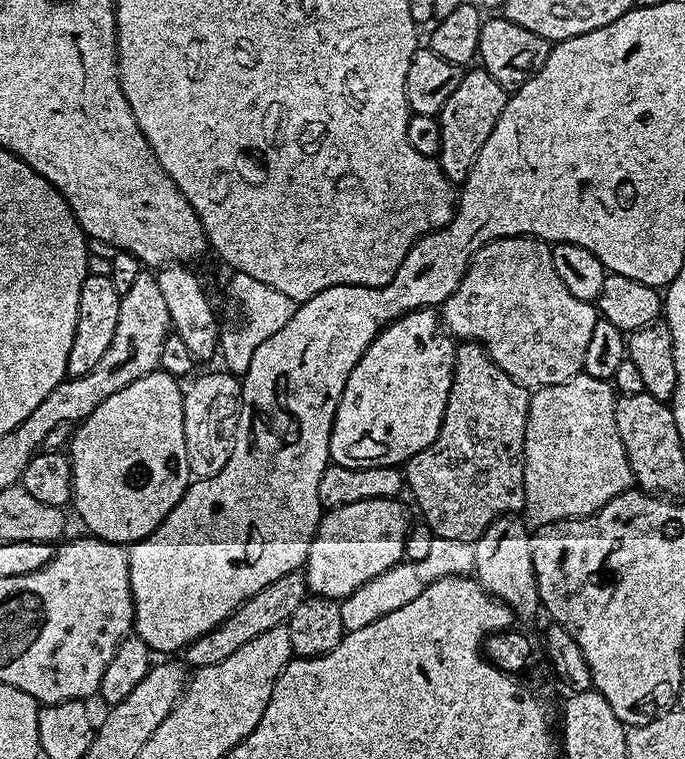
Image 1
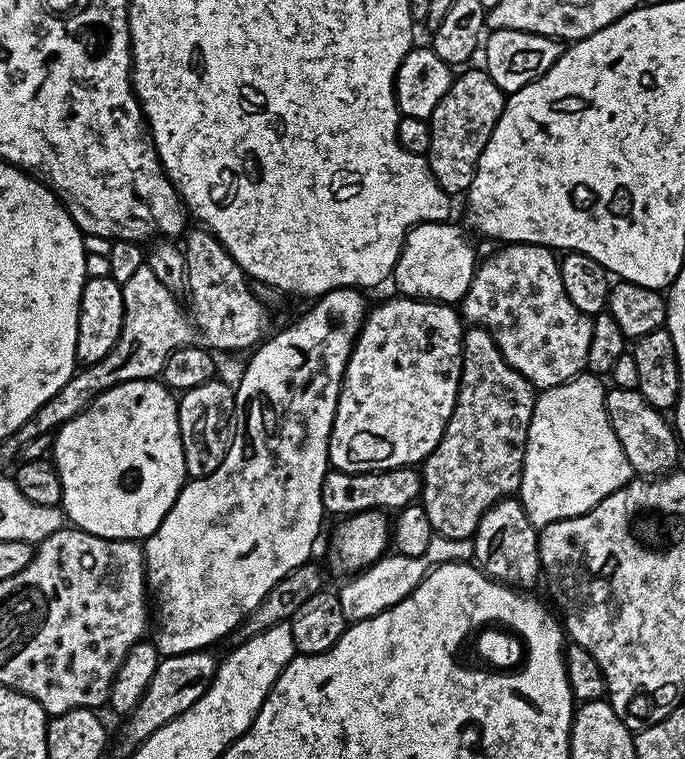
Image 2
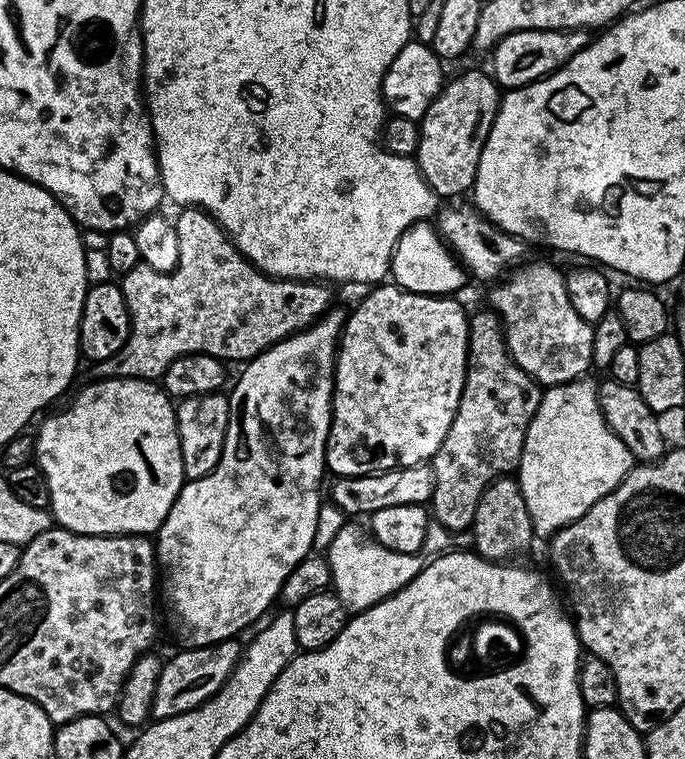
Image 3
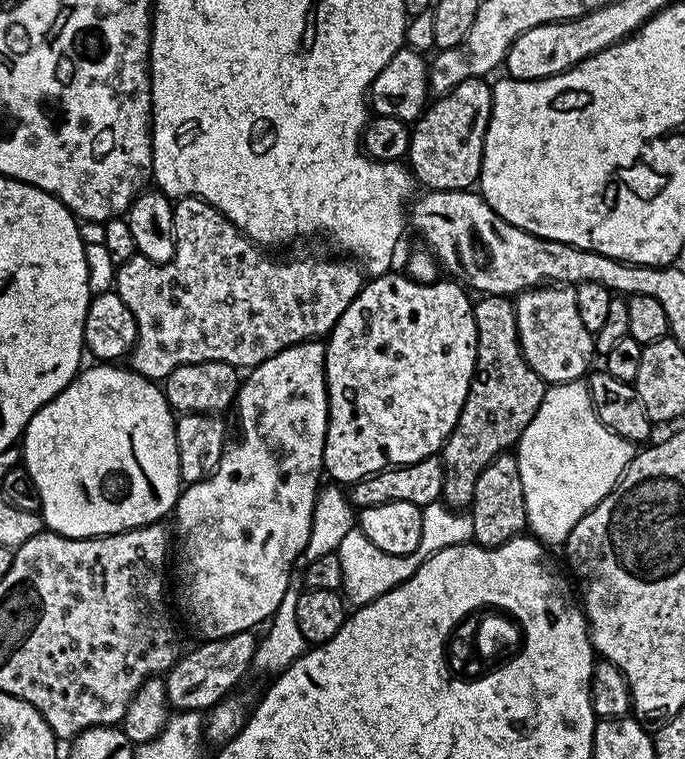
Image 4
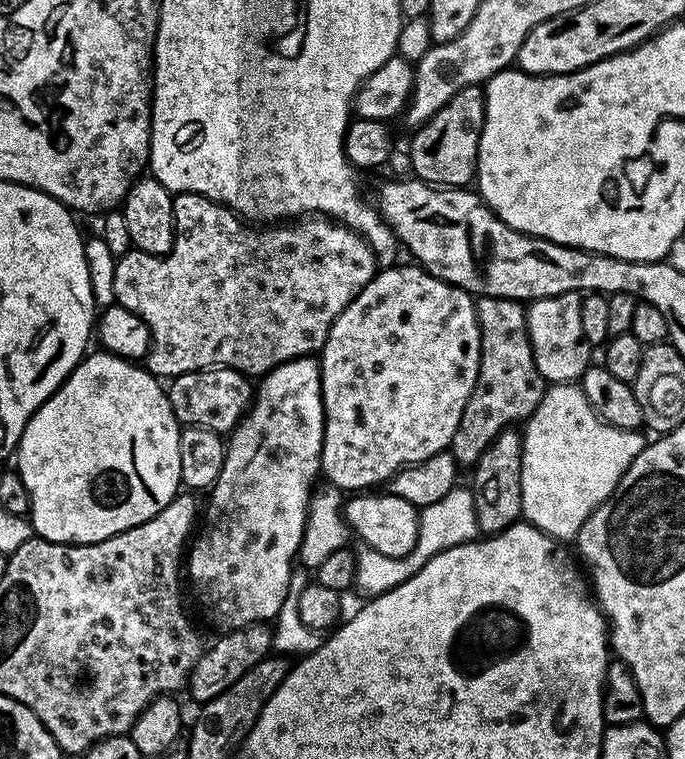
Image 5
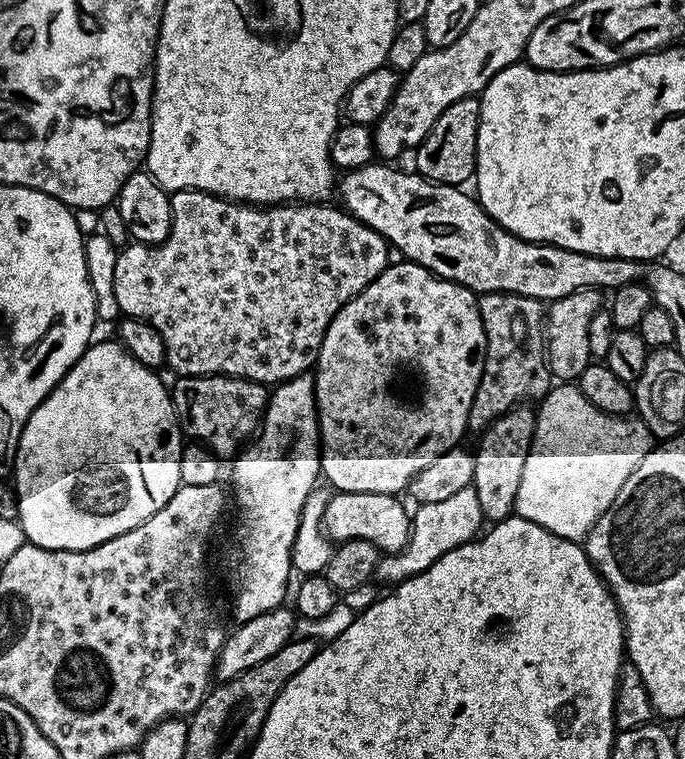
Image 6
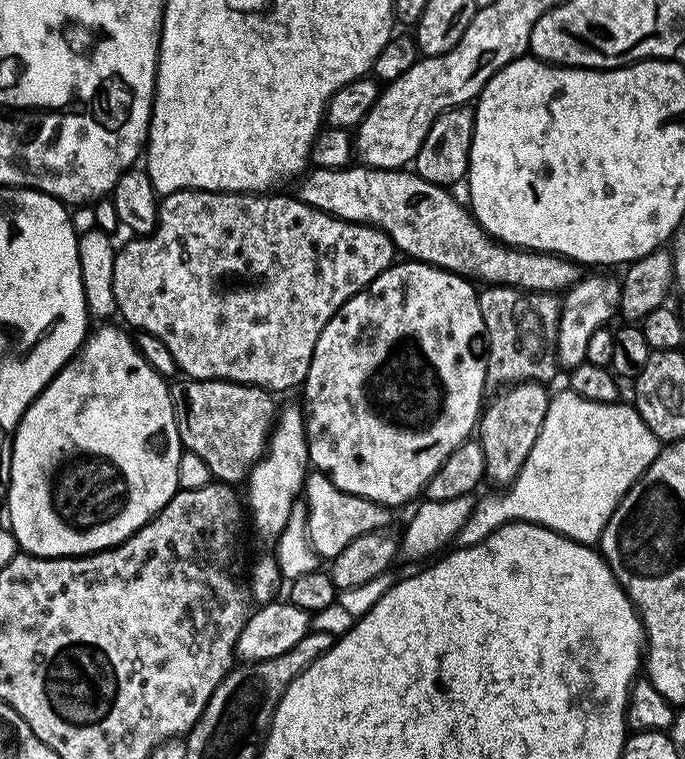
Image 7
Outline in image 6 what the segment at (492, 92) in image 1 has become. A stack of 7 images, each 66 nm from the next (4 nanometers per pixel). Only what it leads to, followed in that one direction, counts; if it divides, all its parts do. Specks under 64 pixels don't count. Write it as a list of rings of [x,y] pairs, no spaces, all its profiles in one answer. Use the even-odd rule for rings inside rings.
[[[467,96],[454,106],[446,106],[438,114],[438,122],[426,134],[426,138],[414,149],[415,171],[425,180],[436,184],[464,186],[476,175],[476,147],[478,146],[478,126],[480,125],[480,102],[476,96]]]

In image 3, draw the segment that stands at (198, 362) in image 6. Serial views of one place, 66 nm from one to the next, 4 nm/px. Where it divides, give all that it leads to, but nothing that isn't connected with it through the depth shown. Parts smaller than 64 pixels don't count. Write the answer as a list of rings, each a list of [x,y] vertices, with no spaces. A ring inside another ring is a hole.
[[[191,206],[185,207],[181,212],[184,213],[174,220],[180,247],[178,266],[174,271],[159,272],[141,262],[134,266],[134,270],[123,273],[119,286],[124,291],[132,325],[118,354],[95,361],[95,379],[119,378],[156,382],[163,377],[170,362],[183,356],[215,356],[221,362],[247,362],[279,340],[285,340],[286,337],[315,324],[333,307],[332,292],[328,289],[331,287],[327,283],[315,280],[278,280],[267,276],[236,249],[236,245],[228,239],[224,227],[210,212]]]

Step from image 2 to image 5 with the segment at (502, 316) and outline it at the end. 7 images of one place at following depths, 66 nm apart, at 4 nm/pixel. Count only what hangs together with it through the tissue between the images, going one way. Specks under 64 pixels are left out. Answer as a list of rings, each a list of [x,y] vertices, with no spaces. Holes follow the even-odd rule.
[[[581,293],[558,294],[550,298],[531,301],[526,308],[526,326],[532,343],[534,362],[549,385],[570,384],[579,381],[590,366],[590,345],[582,330]]]

